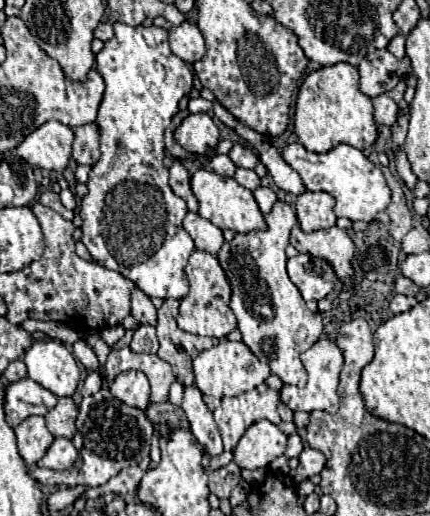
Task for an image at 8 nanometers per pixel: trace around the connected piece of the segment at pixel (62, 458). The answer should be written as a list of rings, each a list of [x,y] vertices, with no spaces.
[[[54,439],[46,455],[38,461],[38,465],[54,469],[54,471],[62,471],[74,465],[76,459],[78,459],[78,451],[70,439]]]

